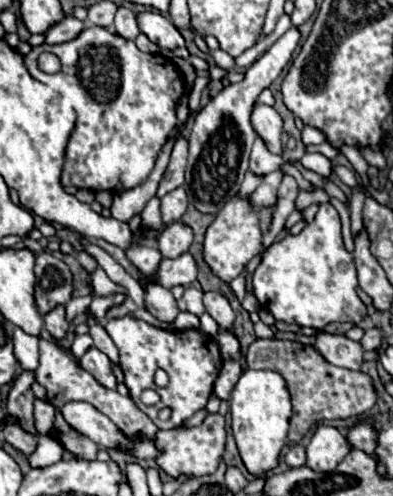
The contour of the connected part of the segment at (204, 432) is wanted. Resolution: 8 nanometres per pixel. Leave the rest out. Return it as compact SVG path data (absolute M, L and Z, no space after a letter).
M209 413L197 427L175 427L169 431L157 431L153 441L161 453L155 457L155 463L173 479L177 479L179 475L187 477L213 475L221 463L225 451L225 439L227 439L225 417L219 413Z

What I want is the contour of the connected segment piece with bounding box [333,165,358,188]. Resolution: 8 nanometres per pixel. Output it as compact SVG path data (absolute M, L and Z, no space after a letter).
M337 165L333 168L336 175L340 180L349 187L353 187L358 184L355 172L351 169L348 169L345 166Z

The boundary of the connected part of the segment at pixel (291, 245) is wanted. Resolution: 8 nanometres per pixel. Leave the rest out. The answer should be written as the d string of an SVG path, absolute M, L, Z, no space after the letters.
M323 203L315 219L307 223L299 235L287 235L263 251L261 263L253 275L253 295L277 321L295 323L299 327L313 327L317 331L335 321L359 323L367 315L367 307L357 295L357 271L353 255L343 245L341 219L331 203Z

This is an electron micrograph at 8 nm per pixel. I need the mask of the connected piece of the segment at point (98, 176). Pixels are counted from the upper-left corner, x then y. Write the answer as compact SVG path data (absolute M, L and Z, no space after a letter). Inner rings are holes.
M93 25L93 27L87 27L85 33L77 37L77 41L67 41L65 45L45 43L45 45L33 47L33 51L25 57L25 65L35 79L43 81L63 97L69 97L73 101L73 109L77 111L77 125L69 137L63 175L61 175L61 183L65 187L75 185L77 189L89 189L93 193L103 189L121 193L145 183L161 147L167 141L167 135L177 125L175 109L177 109L179 97L185 91L183 79L169 59L165 59L163 55L143 53L137 49L133 41L125 41L115 33ZM43 51L55 53L59 57L61 61L59 73L47 75L37 67L37 57Z

